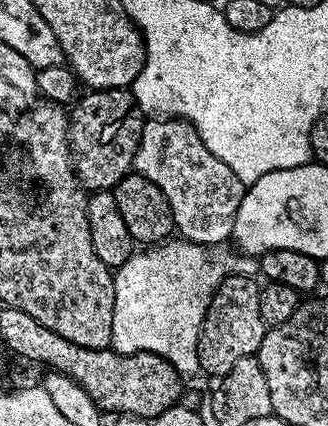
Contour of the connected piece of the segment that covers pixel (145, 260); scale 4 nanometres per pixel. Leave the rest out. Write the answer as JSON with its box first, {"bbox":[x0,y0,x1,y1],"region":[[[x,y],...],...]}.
{"bbox":[111,240,258,376],"region":[[[187,240],[172,241],[141,249],[141,254],[133,253],[126,264],[115,267],[111,349],[118,354],[157,354],[181,376],[199,375],[200,325],[214,292],[232,274],[255,275],[258,262],[224,244],[209,248]]]}

